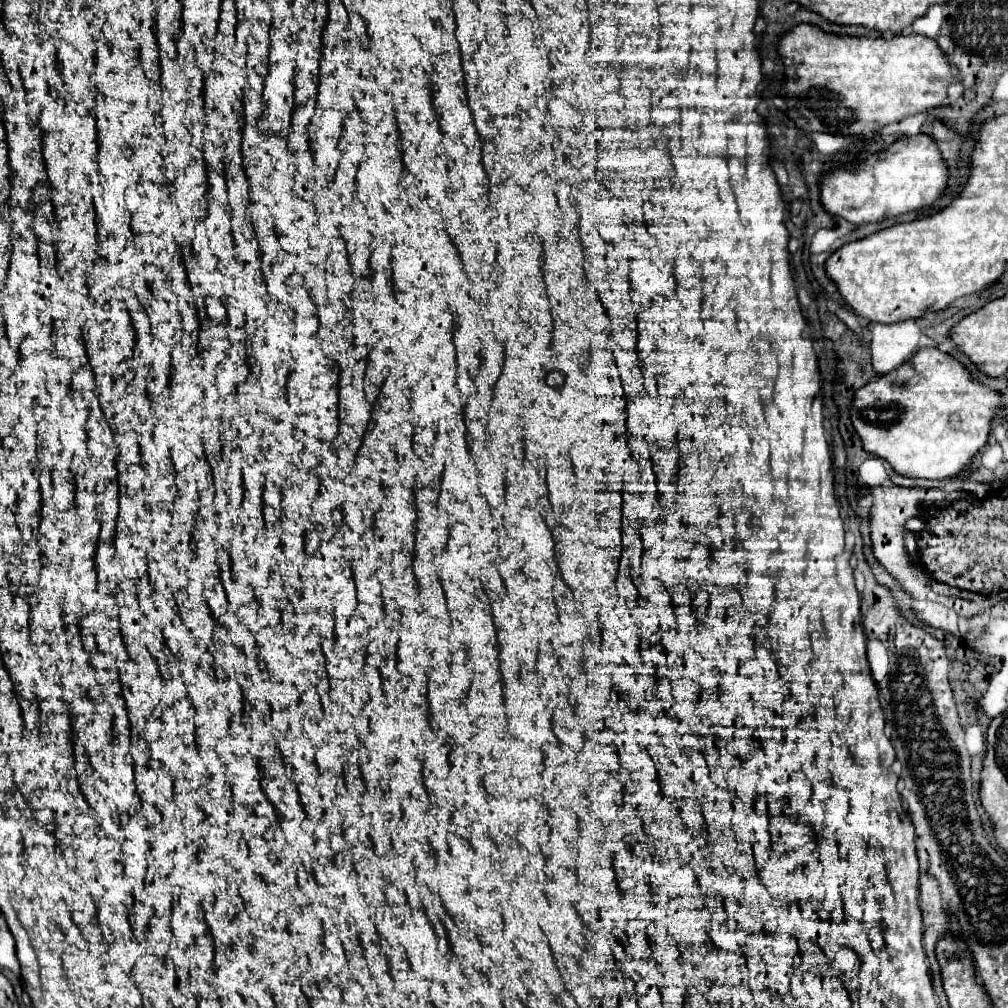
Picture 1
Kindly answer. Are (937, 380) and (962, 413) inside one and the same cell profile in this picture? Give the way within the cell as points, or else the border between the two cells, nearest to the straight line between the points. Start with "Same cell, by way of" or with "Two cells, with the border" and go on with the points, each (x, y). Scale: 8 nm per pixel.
Same cell, by way of (934, 397)

